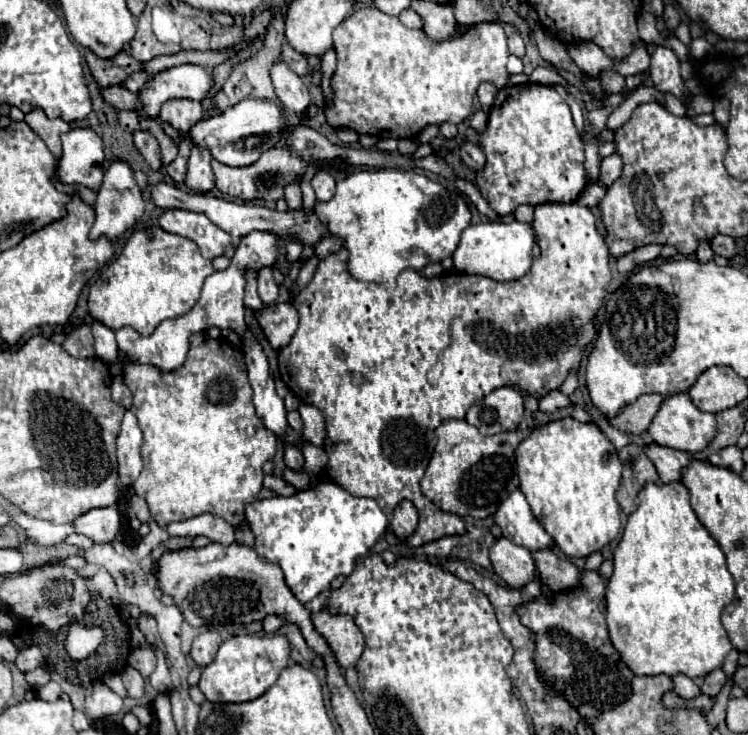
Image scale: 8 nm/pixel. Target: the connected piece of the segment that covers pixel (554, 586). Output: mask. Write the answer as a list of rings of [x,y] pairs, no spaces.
[[[543,548],[533,552],[541,582],[551,590],[551,592],[561,592],[567,588],[573,588],[579,582],[579,568],[571,564],[565,558],[559,558],[553,550]]]

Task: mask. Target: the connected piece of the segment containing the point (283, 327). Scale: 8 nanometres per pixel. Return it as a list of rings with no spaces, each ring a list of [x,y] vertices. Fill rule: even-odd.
[[[269,304],[265,312],[253,312],[265,338],[273,350],[281,350],[289,344],[297,330],[297,310],[293,304]]]

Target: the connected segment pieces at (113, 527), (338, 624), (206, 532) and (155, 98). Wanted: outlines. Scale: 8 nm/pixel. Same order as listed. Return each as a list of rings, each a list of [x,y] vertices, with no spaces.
[[[93,508],[73,522],[77,534],[85,534],[91,538],[95,544],[103,542],[113,542],[121,524],[119,524],[119,512],[117,508]]]
[[[321,610],[313,616],[315,630],[327,640],[331,650],[335,652],[337,662],[347,670],[357,664],[363,654],[365,640],[359,626],[351,616],[331,616],[327,610]]]
[[[201,514],[183,522],[173,522],[165,530],[169,532],[169,536],[207,536],[211,542],[219,542],[223,546],[235,542],[235,536],[229,536],[229,524],[213,514]]]
[[[181,64],[163,72],[153,74],[153,84],[139,92],[141,100],[145,100],[145,108],[137,112],[141,118],[159,116],[161,104],[165,100],[203,100],[211,86],[211,76],[195,64]]]

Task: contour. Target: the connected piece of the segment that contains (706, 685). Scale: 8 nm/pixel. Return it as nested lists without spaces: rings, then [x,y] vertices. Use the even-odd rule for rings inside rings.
[[[717,668],[717,670],[713,670],[713,672],[709,672],[709,674],[705,676],[705,680],[703,680],[703,684],[701,684],[701,692],[707,694],[707,696],[717,696],[725,682],[727,682],[725,672],[723,672],[721,668]]]

